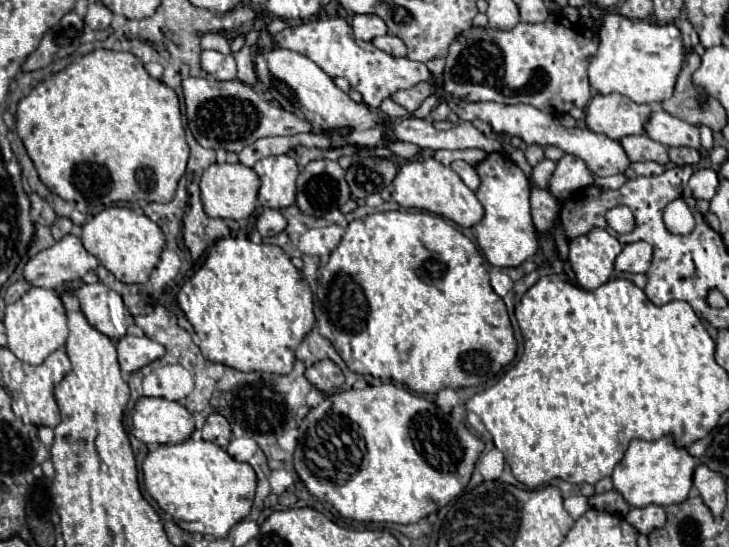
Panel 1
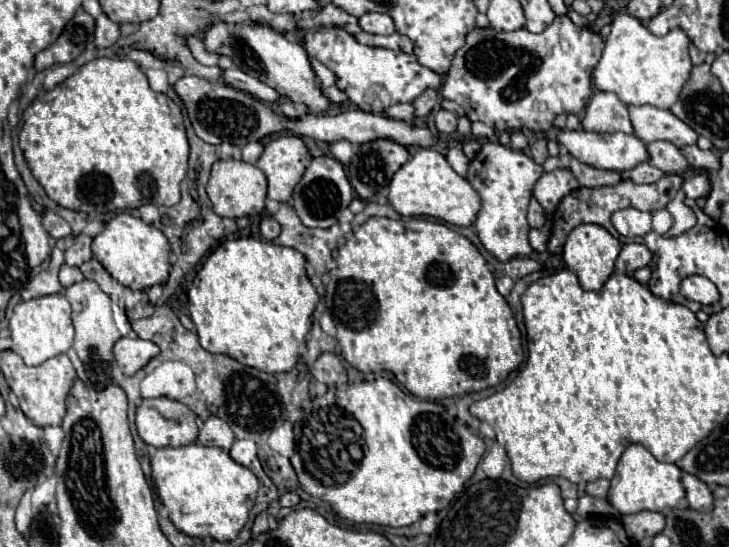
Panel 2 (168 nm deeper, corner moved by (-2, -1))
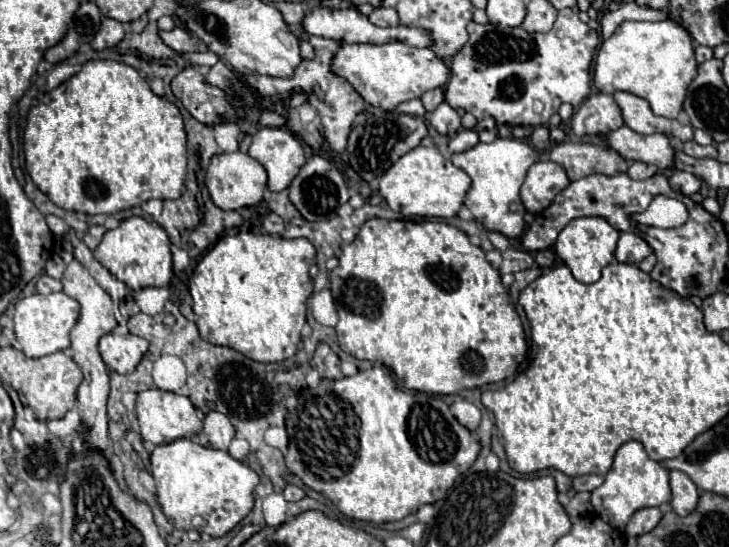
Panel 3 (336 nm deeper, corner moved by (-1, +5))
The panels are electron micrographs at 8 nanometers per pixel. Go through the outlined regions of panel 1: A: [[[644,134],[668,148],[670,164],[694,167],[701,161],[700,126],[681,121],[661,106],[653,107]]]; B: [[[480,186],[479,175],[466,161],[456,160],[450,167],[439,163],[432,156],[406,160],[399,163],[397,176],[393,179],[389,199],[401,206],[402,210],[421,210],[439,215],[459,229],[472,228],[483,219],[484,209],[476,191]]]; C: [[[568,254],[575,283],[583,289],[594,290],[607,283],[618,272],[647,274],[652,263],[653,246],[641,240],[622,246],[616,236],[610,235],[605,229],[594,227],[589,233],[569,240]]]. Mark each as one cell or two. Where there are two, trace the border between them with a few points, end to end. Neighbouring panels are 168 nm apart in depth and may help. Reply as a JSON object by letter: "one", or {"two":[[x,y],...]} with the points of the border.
{"A":{"two":[[668,148],[671,146],[688,146],[699,150]]},"B":{"two":[[450,166],[462,180],[475,192]]},"C":{"two":[[623,246],[614,258],[613,271],[615,273]]}}

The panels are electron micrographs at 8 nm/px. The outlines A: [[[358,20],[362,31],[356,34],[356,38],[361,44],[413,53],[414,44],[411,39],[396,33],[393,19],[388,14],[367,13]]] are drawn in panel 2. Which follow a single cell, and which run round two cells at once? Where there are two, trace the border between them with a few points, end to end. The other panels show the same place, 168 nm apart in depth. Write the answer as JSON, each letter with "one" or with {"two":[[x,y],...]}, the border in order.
{"A":{"two":[[362,31],[377,34],[395,33]]}}

